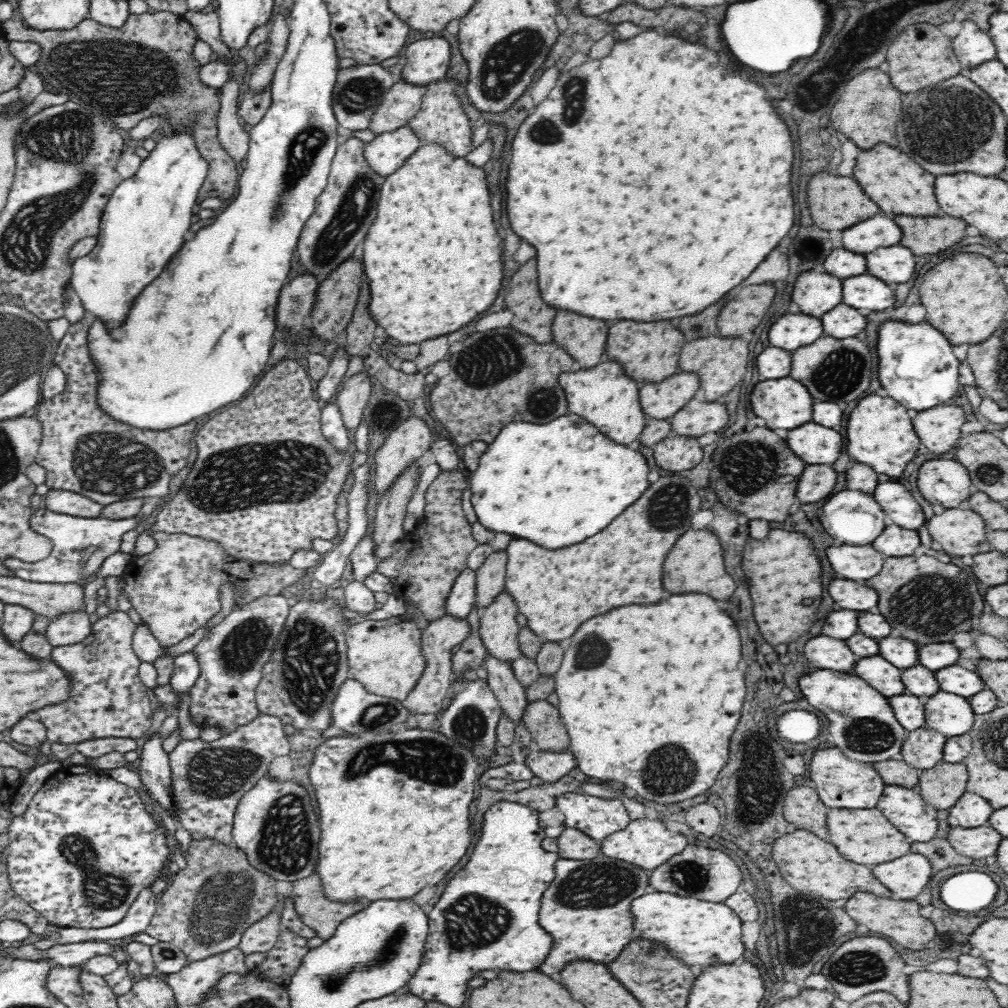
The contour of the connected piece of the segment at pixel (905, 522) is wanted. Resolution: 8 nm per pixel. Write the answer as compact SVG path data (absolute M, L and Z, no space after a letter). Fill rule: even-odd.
M893 478L878 483L872 495L886 512L887 525L918 530L926 522L922 507L902 482L896 482Z

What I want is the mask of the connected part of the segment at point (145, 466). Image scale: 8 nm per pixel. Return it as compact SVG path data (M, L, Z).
M86 312L58 343L53 364L66 375L64 392L38 406L36 416L41 425L41 443L36 463L46 469L50 489L76 492L102 506L121 500L166 496L170 476L188 464L196 420L166 432L141 431L107 416L97 404L98 377L90 363L88 328L94 316Z

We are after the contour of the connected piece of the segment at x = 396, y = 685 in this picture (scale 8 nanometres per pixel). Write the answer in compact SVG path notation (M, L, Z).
M401 615L392 616L386 620L366 620L346 628L344 632L347 644L349 678L360 683L361 688L370 694L384 696L389 699L403 701L407 694L416 686L426 667L422 652L421 630L416 623L407 620Z

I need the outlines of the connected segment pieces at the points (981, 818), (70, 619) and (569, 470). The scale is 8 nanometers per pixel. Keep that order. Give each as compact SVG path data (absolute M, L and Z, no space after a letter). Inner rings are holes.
M965 791L956 804L949 808L949 818L954 827L976 828L986 824L992 812L988 800Z
M86 611L66 613L54 617L45 633L52 648L82 642L91 633L91 624Z
M566 414L560 416L556 420L548 421L546 424L532 424L529 422L513 422L501 428L499 435L487 446L485 454L480 457L477 469L467 473L469 479L469 487L471 489L471 503L473 505L478 524L488 529L488 531L504 532L514 539L524 539L530 543L536 544L548 550L558 550L564 547L581 543L583 540L602 532L612 520L616 520L616 516L620 516L628 506L632 506L643 494L644 490L649 487L648 484L648 463L646 457L636 450L630 450L626 446L620 446L612 439L604 437L604 434L596 431L592 424L586 420L582 420L576 414Z

